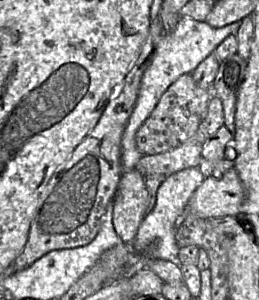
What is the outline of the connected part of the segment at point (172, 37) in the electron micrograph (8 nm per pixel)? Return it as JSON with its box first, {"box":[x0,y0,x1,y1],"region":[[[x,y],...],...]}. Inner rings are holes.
{"box":[121,17,241,171],"region":[[[181,17],[174,31],[160,40],[154,49],[149,65],[146,68],[133,111],[128,119],[121,141],[121,163],[123,171],[135,168],[142,154],[135,142],[137,130],[154,110],[158,101],[181,75],[191,73],[230,35],[236,35],[241,21],[234,22],[222,28],[211,27],[206,21],[200,22],[191,17]]]}

